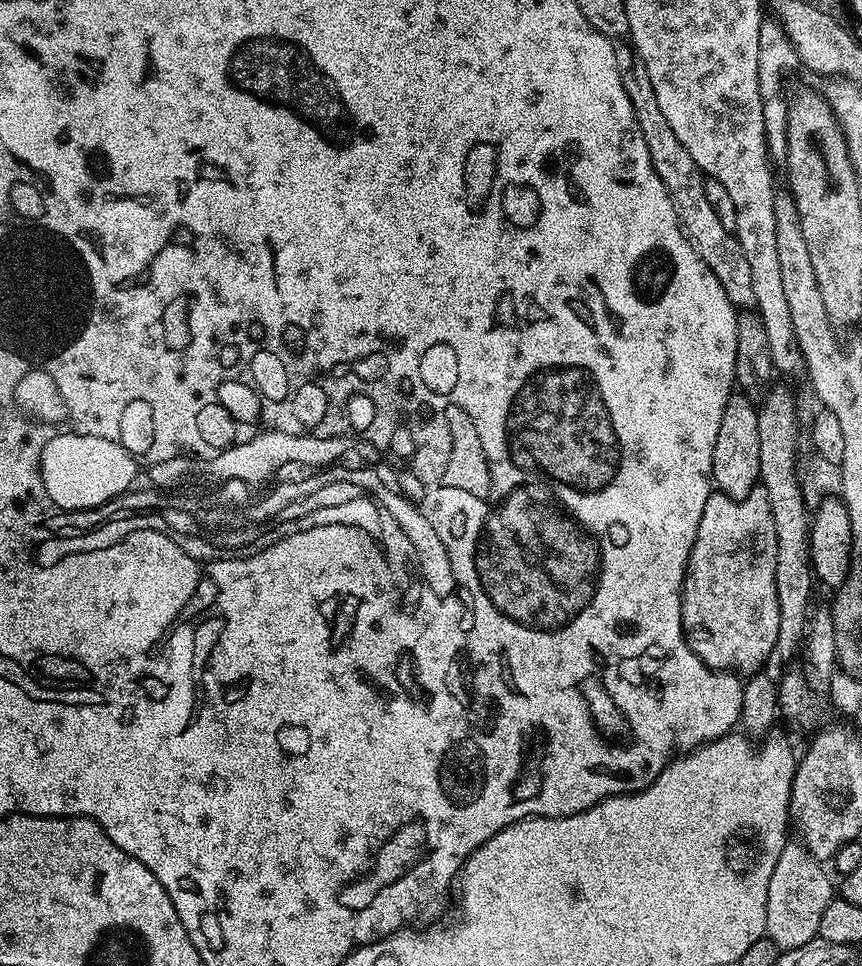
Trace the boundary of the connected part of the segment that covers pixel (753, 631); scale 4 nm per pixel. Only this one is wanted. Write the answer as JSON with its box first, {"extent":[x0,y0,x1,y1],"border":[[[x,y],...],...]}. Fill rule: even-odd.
{"extent":[680,486,778,674],"border":[[[757,486],[756,488],[750,490],[750,494],[746,494],[746,498],[741,500],[735,500],[730,498],[726,494],[721,492],[713,491],[713,494],[710,498],[706,498],[706,510],[702,510],[702,522],[698,522],[698,534],[692,540],[692,549],[690,550],[690,558],[688,559],[688,573],[684,576],[684,594],[680,598],[680,613],[684,619],[684,634],[688,641],[688,645],[692,647],[692,653],[698,657],[707,668],[713,670],[731,670],[737,674],[755,674],[765,667],[764,663],[768,659],[773,659],[776,643],[778,642],[778,589],[774,587],[774,562],[776,561],[776,555],[778,554],[778,537],[774,534],[774,514],[770,514],[770,502],[768,501],[768,495],[766,490],[762,486]]]}

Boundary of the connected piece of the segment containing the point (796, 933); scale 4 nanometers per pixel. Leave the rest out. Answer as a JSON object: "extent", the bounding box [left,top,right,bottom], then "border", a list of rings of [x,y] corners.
{"extent":[766,840,834,950],"border":[[[790,840],[785,844],[782,854],[778,854],[778,866],[770,878],[770,894],[766,894],[766,936],[782,950],[806,946],[806,942],[817,939],[820,923],[826,906],[834,898],[834,880],[829,869],[821,861],[814,859],[799,841]]]}

